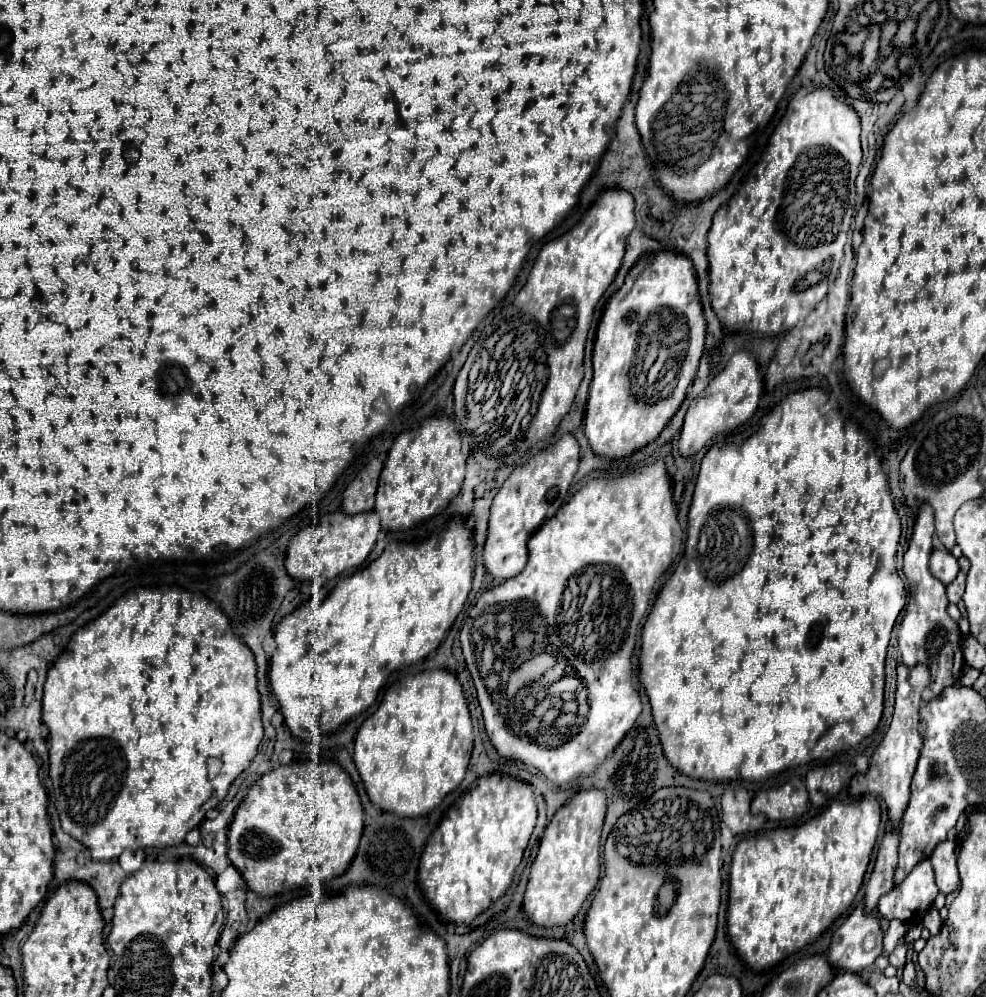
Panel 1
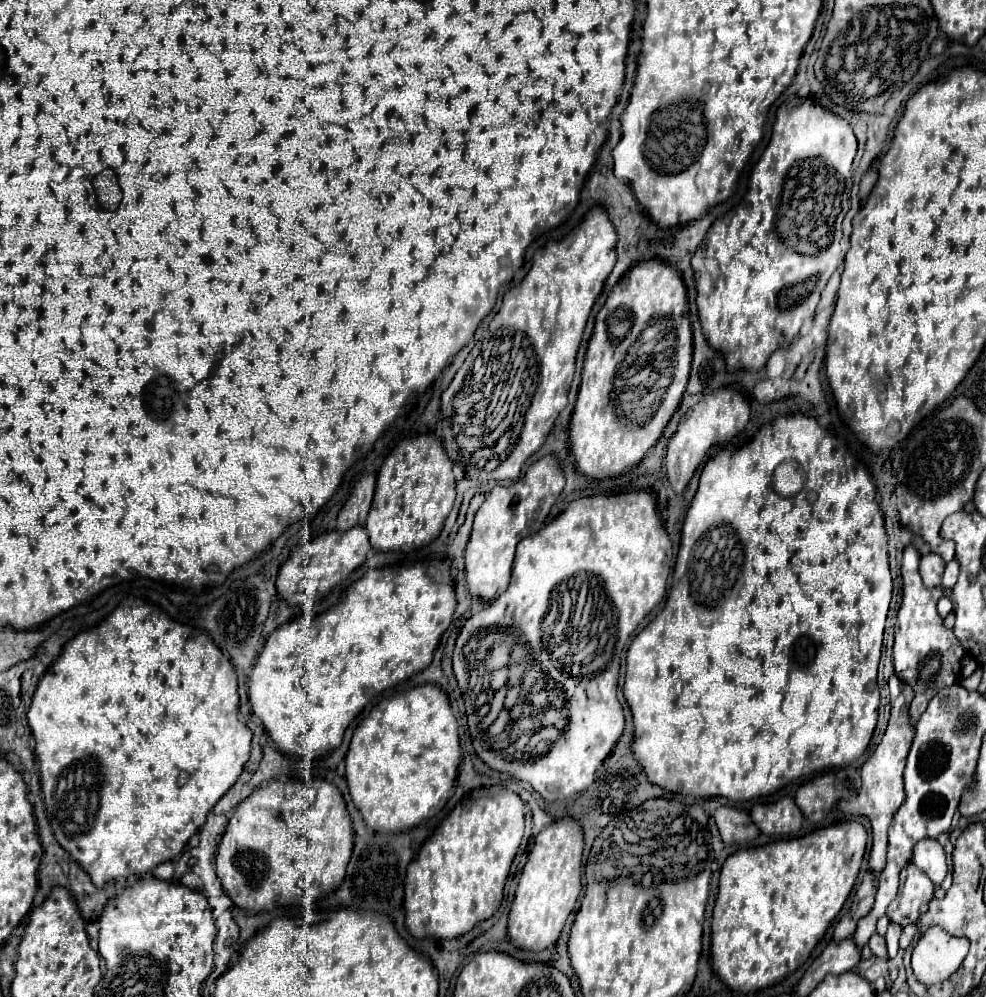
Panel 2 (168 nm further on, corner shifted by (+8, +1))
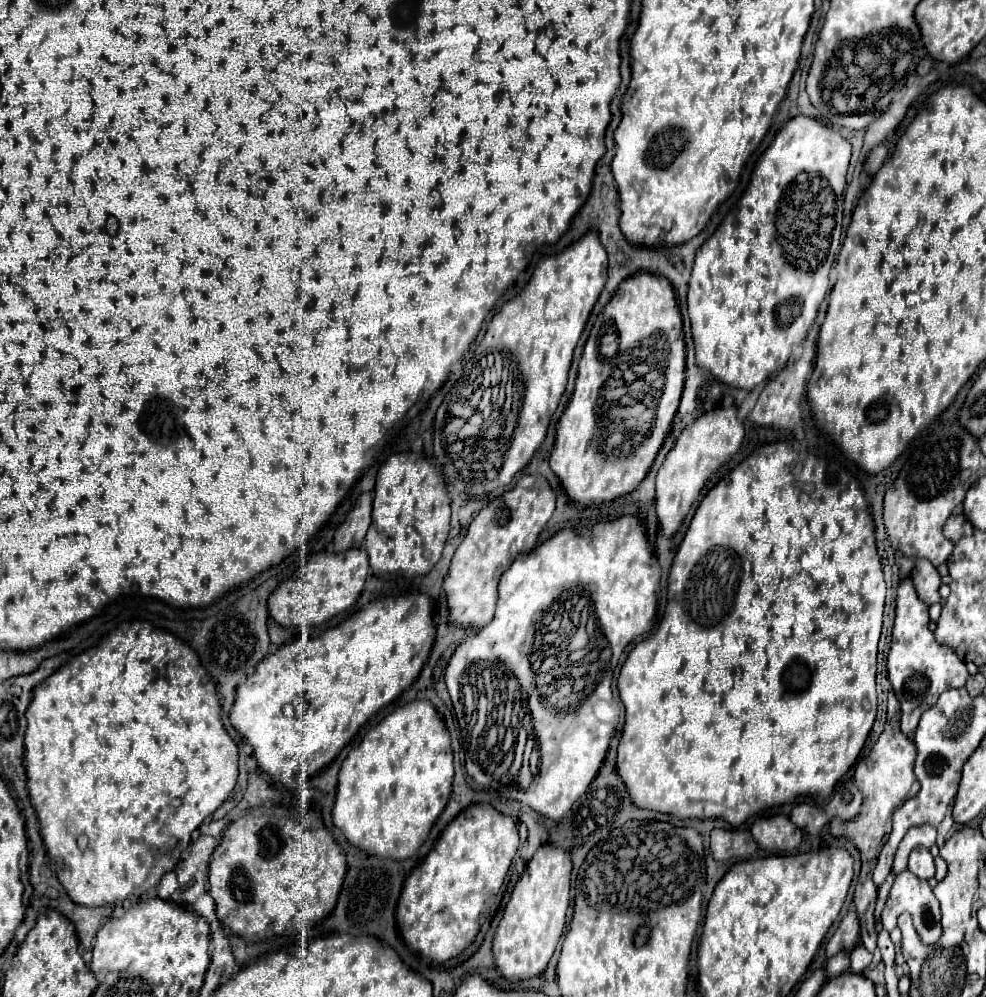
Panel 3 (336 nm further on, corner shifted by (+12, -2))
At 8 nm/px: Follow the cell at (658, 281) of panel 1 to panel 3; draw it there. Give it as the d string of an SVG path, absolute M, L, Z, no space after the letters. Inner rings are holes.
M639 272L619 284L615 296L597 316L579 362L575 392L557 422L557 436L549 464L573 504L599 508L601 504L625 496L639 486L671 430L683 382L685 342L673 286L663 276Z

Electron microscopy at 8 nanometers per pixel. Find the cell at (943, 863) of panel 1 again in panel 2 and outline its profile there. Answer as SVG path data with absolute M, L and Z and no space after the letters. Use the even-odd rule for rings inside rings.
M923 839L915 845L915 865L935 883L941 885L947 875L947 857L945 849L937 843L937 839Z

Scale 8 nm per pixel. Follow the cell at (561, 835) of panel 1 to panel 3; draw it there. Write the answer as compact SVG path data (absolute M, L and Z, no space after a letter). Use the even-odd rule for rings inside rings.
M543 844L515 884L493 938L495 966L505 980L529 980L547 968L565 928L571 896L571 866L571 858L565 850Z

